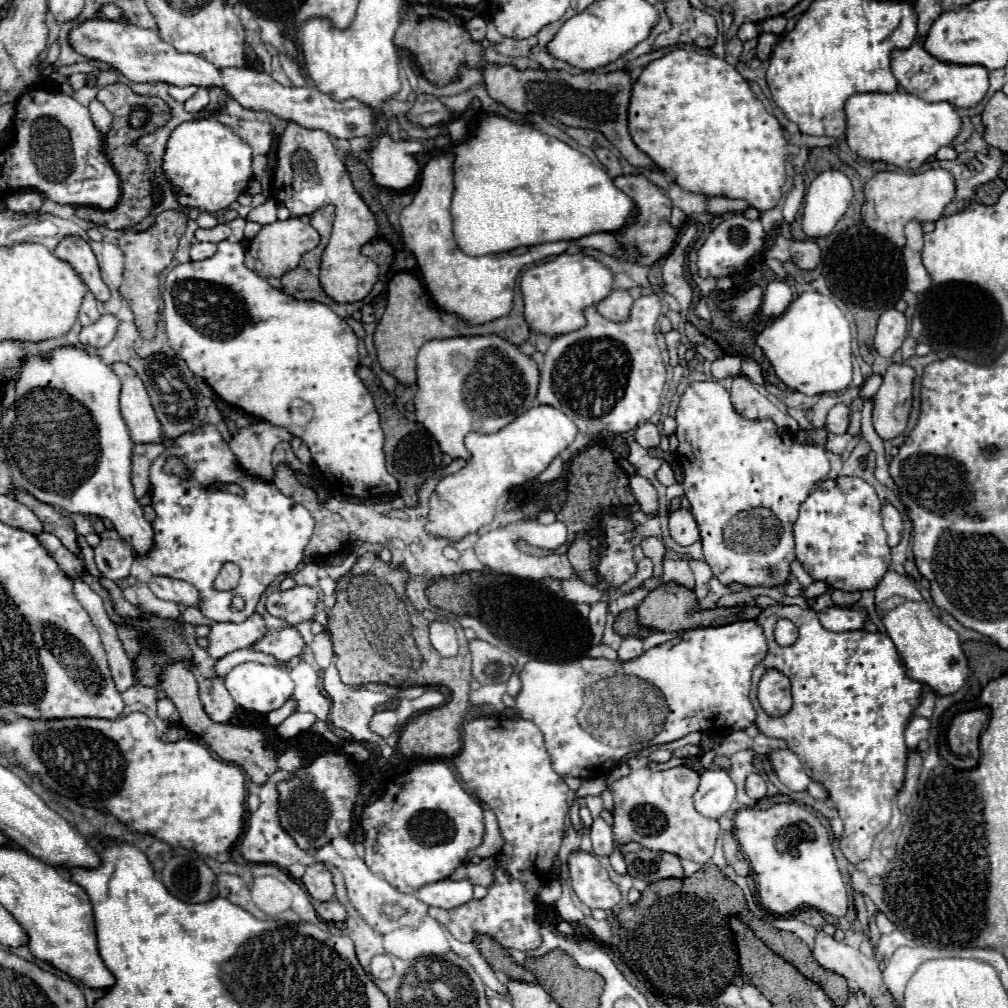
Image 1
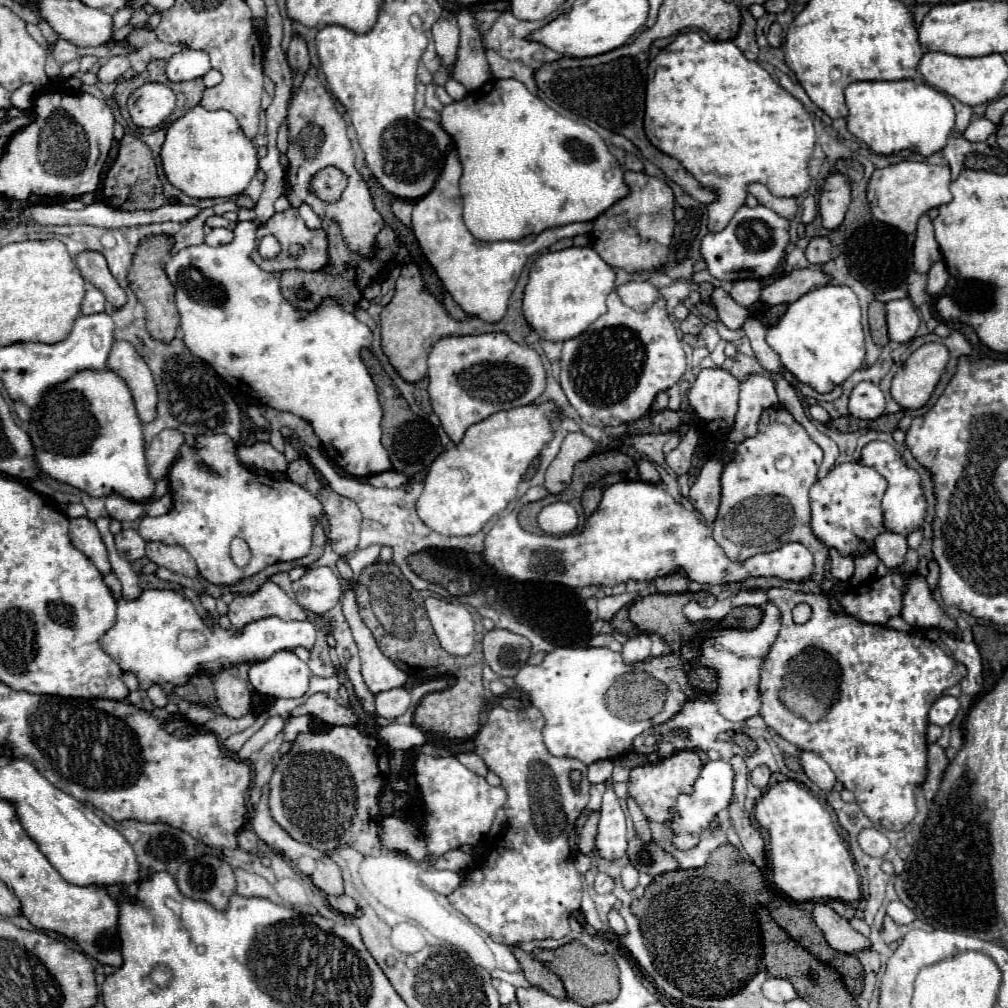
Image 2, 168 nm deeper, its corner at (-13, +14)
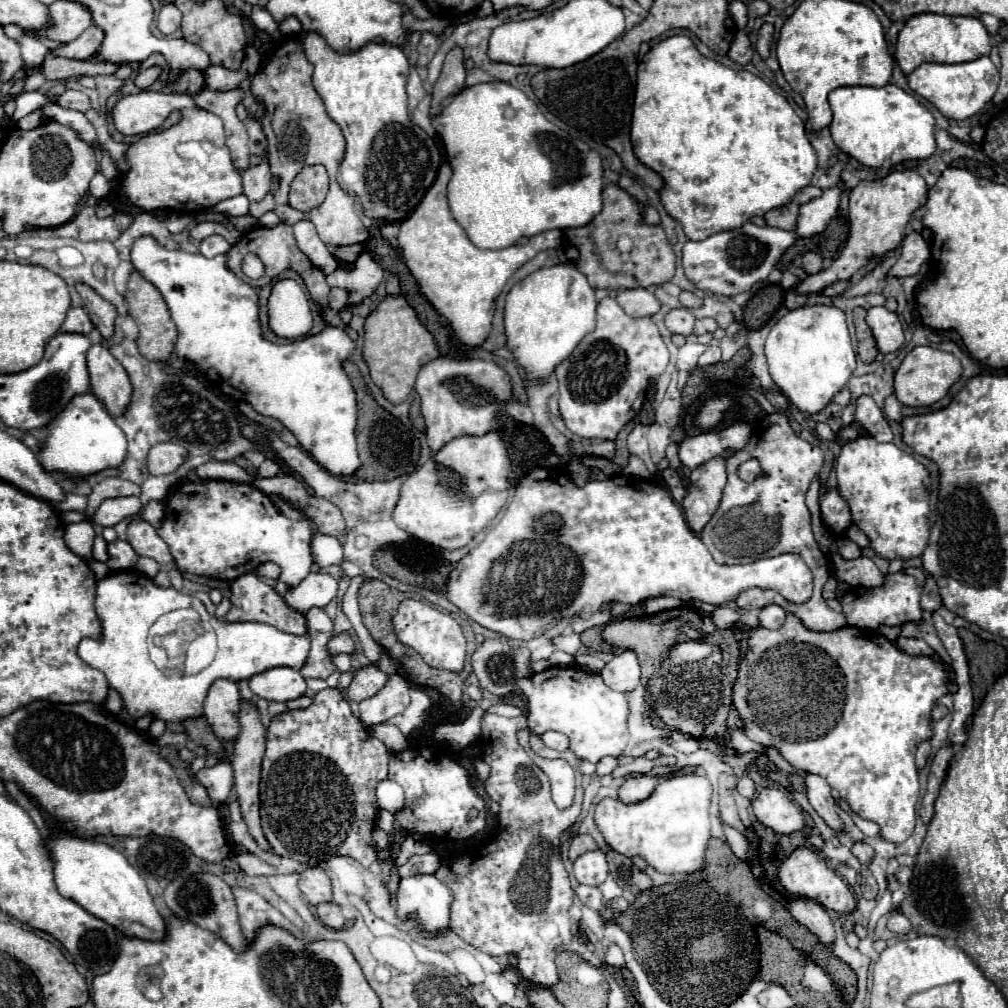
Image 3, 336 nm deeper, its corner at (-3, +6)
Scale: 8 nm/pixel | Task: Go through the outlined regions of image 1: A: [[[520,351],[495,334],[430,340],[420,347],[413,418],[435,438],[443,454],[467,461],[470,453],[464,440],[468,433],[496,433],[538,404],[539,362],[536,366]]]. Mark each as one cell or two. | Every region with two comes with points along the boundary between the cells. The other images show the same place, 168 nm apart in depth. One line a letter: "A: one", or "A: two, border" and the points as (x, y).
A: one

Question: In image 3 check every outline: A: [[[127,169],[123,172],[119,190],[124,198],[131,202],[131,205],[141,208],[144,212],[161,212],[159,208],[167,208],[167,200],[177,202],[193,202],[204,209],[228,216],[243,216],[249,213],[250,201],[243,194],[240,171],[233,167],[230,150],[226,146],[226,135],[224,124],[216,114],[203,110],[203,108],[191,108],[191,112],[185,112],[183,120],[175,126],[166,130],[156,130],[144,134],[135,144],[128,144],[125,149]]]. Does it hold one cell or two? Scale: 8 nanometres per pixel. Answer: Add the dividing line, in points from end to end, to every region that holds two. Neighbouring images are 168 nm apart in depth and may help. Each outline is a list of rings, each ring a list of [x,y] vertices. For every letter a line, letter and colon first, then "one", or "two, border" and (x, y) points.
A: two, border (242, 193), (219, 201), (211, 209)

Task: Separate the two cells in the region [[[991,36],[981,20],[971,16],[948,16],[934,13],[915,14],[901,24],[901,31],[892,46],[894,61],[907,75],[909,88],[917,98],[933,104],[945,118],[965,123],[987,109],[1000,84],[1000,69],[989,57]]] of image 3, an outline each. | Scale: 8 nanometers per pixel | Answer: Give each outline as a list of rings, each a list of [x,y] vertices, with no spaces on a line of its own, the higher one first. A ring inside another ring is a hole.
[[[934,13],[915,14],[901,24],[901,31],[897,36],[896,43],[892,46],[894,61],[905,75],[911,74],[915,68],[924,63],[959,64],[970,62],[979,56],[990,54],[992,45],[991,36],[981,20],[971,16],[948,16]]]
[[[989,55],[959,64],[924,63],[907,75],[909,88],[917,98],[933,104],[945,118],[965,123],[987,109],[1000,84],[1000,69]]]

